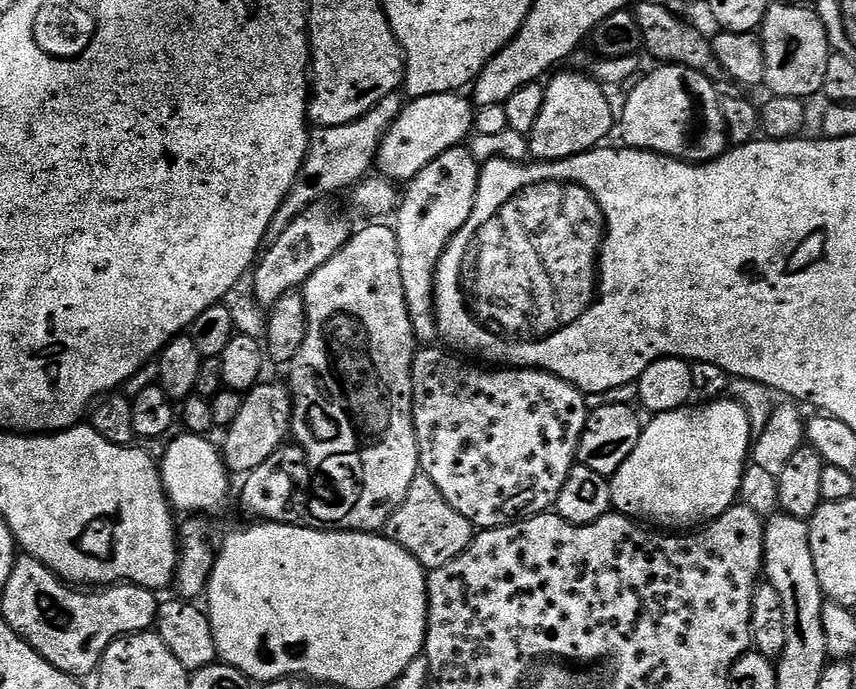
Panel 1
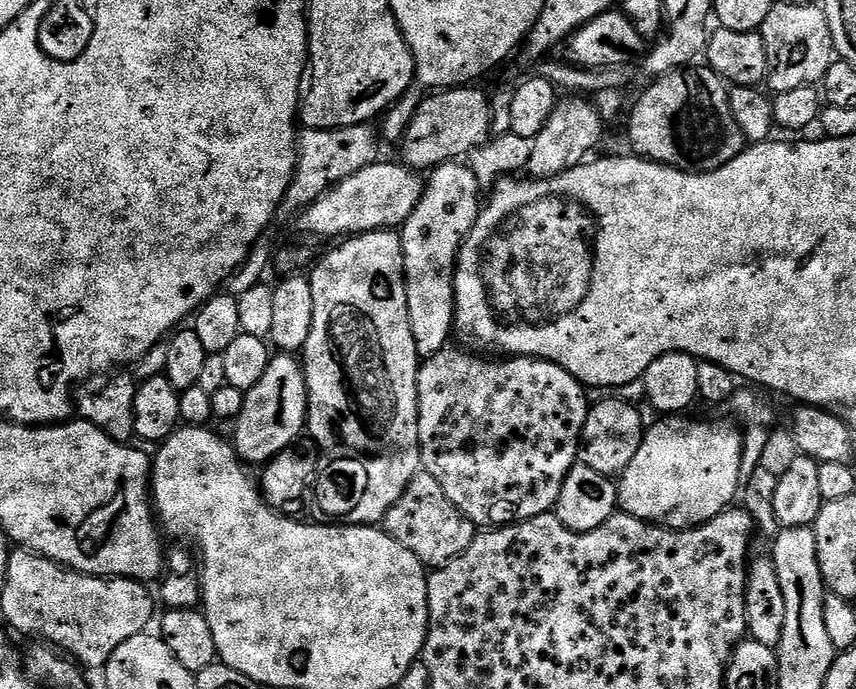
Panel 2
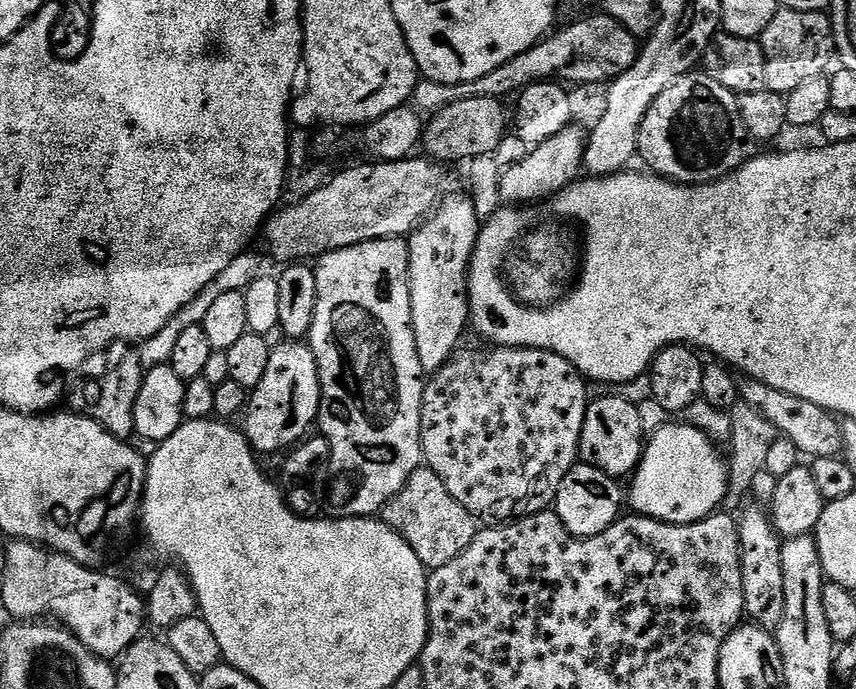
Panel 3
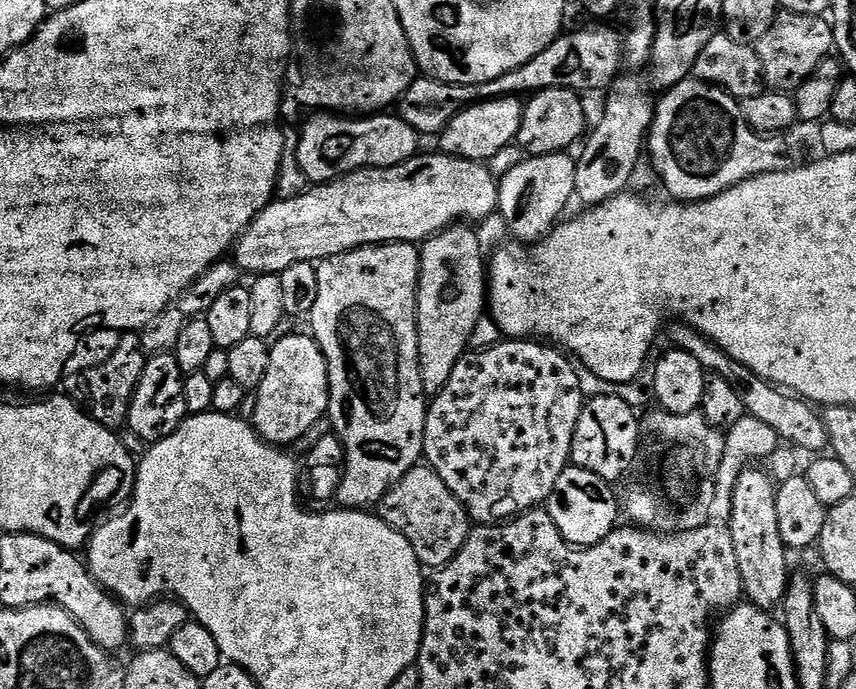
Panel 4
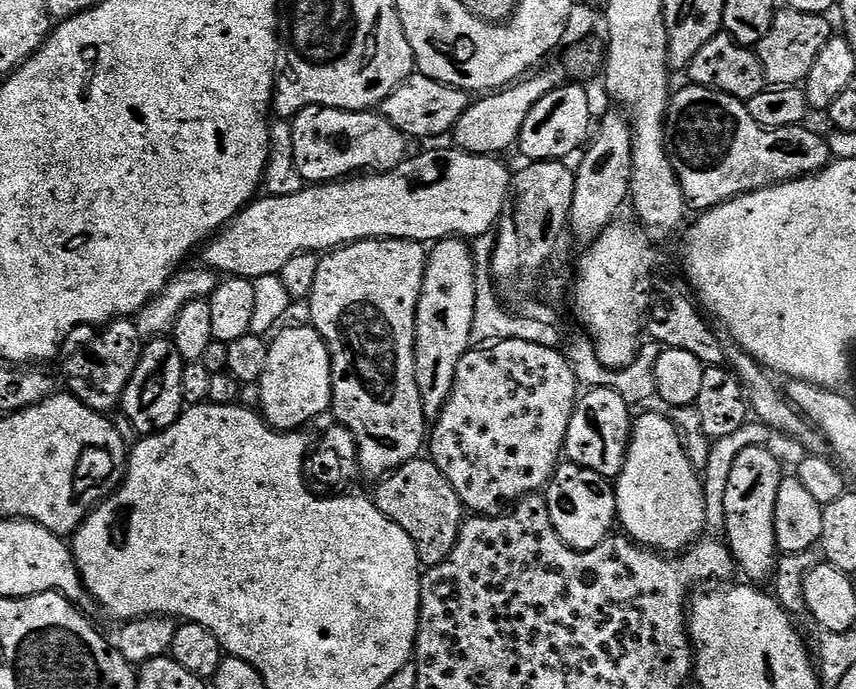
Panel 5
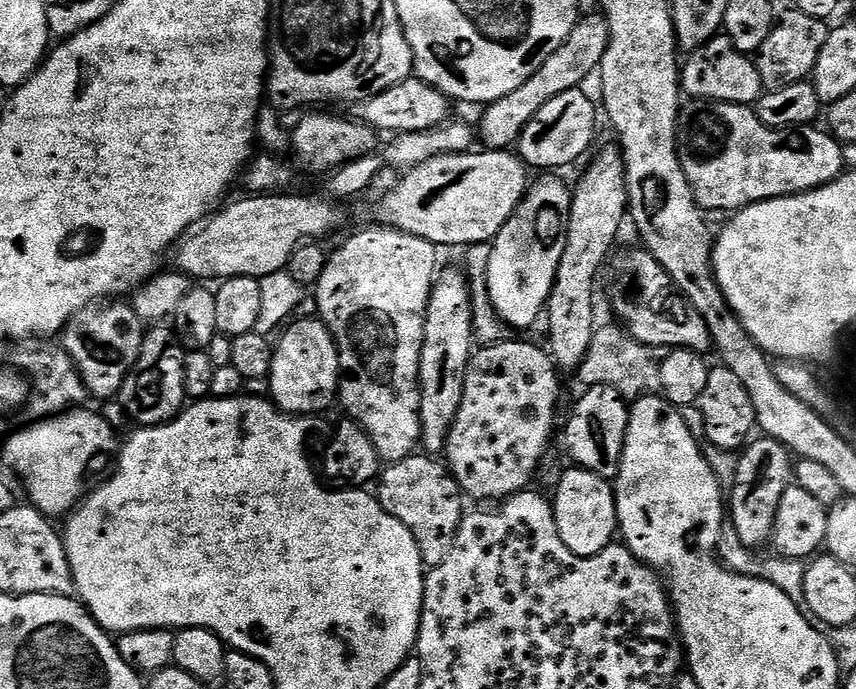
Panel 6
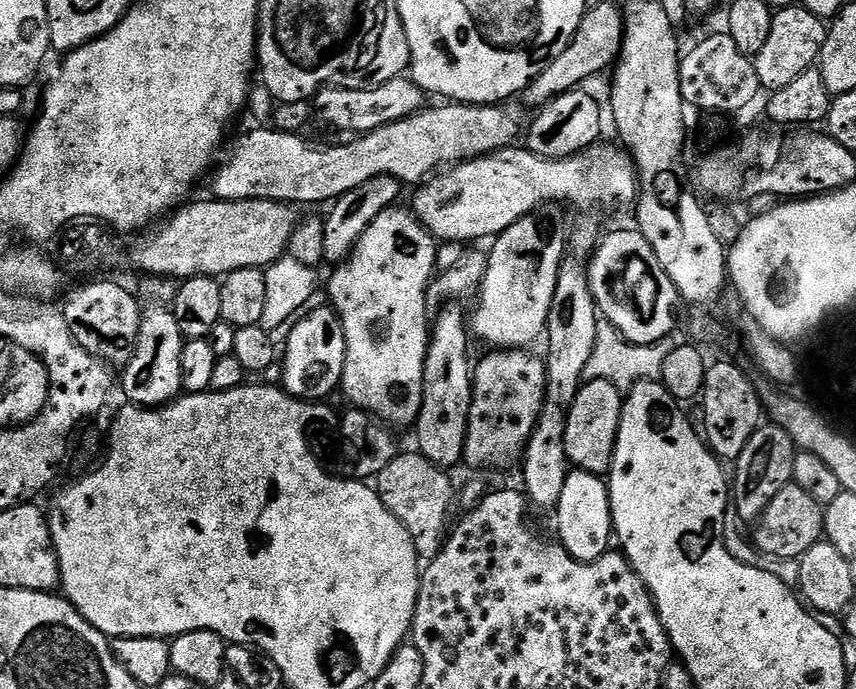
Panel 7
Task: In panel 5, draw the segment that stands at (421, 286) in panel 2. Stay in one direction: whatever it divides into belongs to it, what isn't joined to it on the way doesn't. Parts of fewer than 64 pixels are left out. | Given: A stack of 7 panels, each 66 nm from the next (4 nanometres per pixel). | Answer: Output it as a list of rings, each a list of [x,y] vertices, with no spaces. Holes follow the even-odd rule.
[[[463,239],[442,240],[433,248],[436,249],[428,252],[428,266],[424,271],[424,285],[416,311],[416,377],[424,415],[435,422],[440,419],[440,412],[452,393],[458,362],[470,351],[470,332],[475,318],[475,262],[471,247]]]

